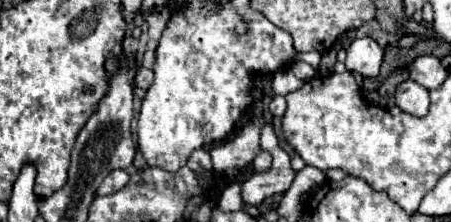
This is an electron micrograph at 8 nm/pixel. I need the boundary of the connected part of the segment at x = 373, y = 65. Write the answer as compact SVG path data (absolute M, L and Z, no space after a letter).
M372 37L354 39L346 53L348 53L348 57L346 57L348 71L358 71L362 77L376 77L378 75L384 51Z

